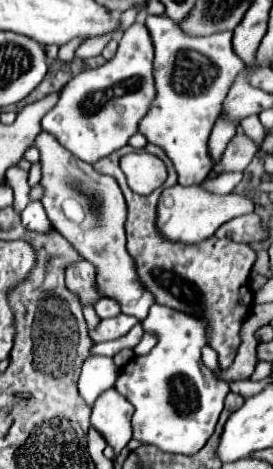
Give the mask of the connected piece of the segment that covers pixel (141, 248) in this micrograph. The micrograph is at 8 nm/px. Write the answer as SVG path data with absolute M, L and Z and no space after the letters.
M128 146L120 148L118 152L106 158L100 158L92 166L96 172L114 176L126 198L126 206L128 206L126 250L136 264L138 278L142 286L154 294L156 304L162 304L180 312L190 310L188 314L208 320L210 346L218 352L220 366L226 370L234 362L236 350L240 346L240 328L250 312L252 292L248 288L248 276L256 260L256 252L248 244L236 244L230 240L220 240L216 236L210 236L198 244L178 244L178 242L166 240L156 228L156 202L158 202L160 190L150 194L148 198L134 194L126 186L126 178L118 166L120 156L124 154L128 154Z

